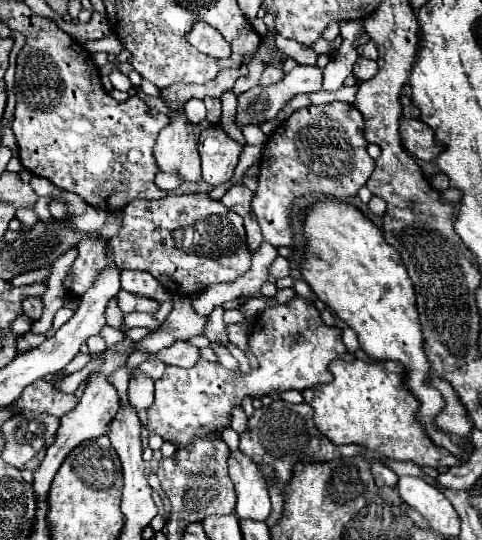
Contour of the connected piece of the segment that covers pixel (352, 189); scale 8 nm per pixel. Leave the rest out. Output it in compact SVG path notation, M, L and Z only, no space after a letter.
M330 102L296 110L268 138L258 174L258 192L252 198L252 210L262 228L264 240L278 246L292 244L288 208L292 198L320 192L334 198L352 198L374 172L374 160L366 152L364 116L346 102Z

